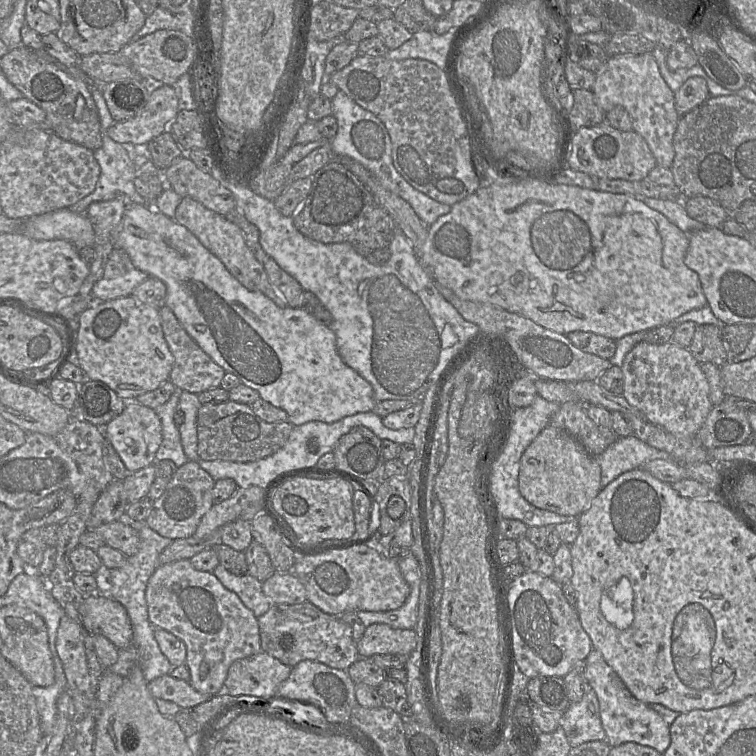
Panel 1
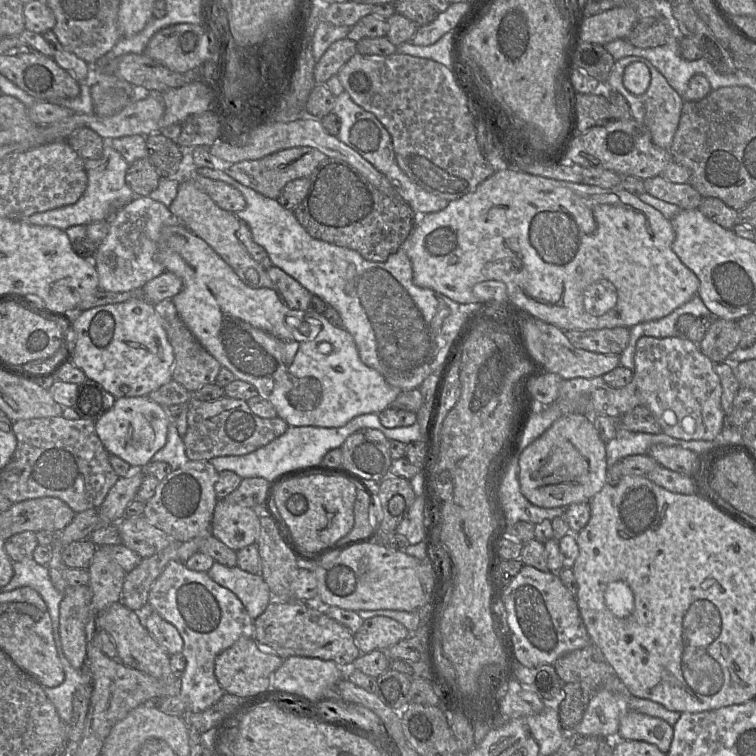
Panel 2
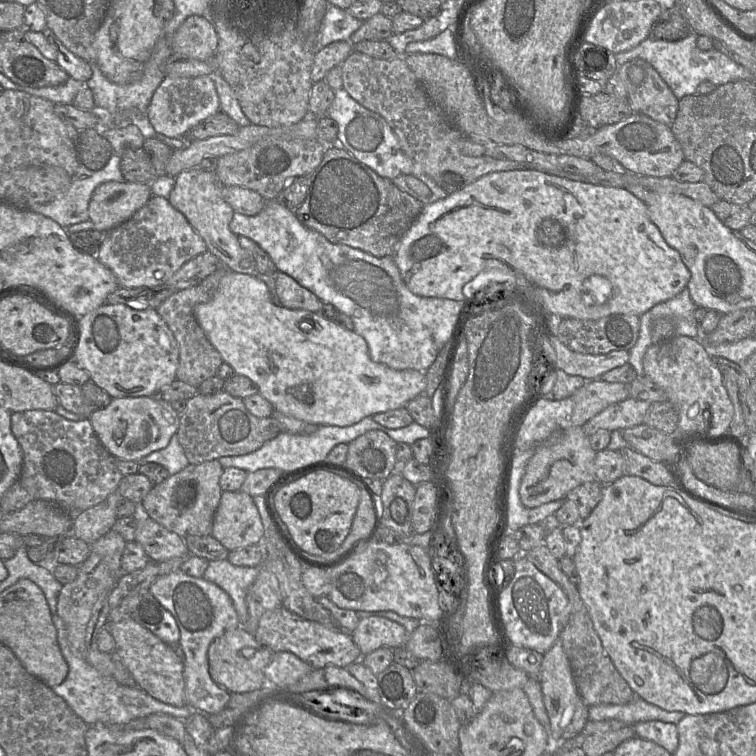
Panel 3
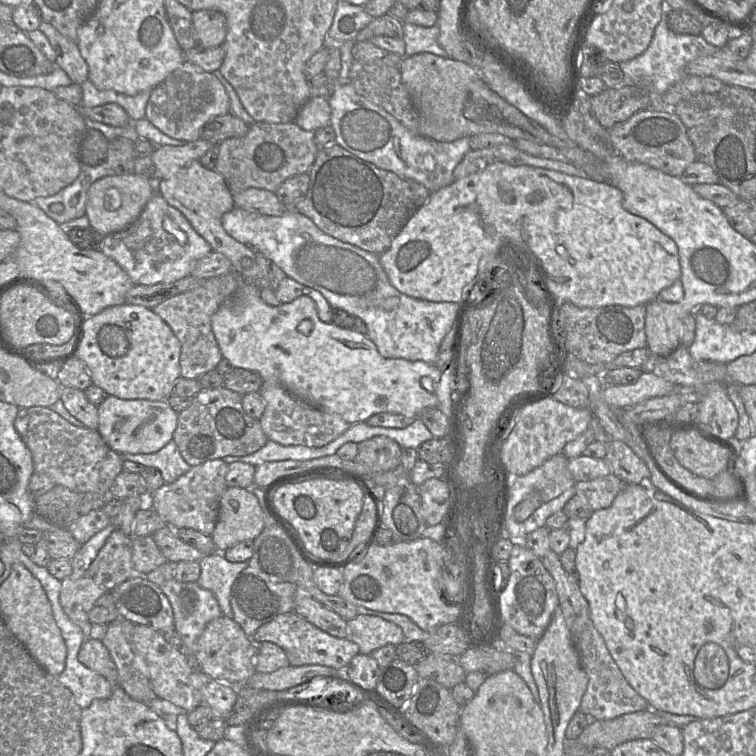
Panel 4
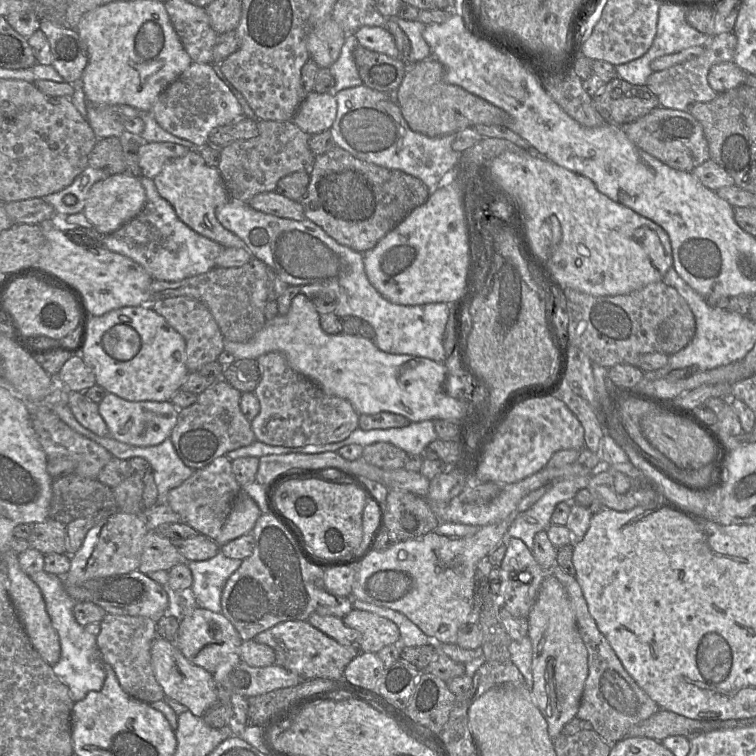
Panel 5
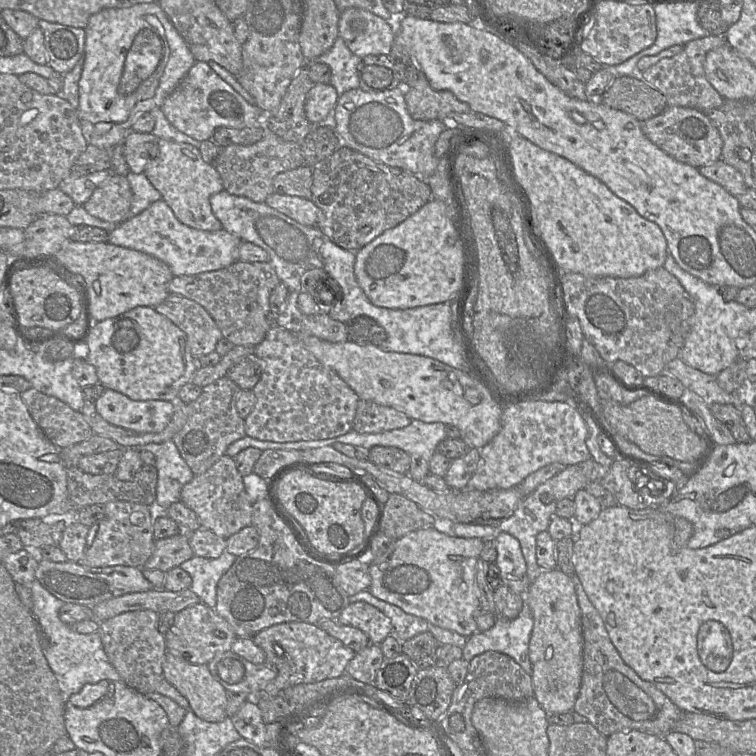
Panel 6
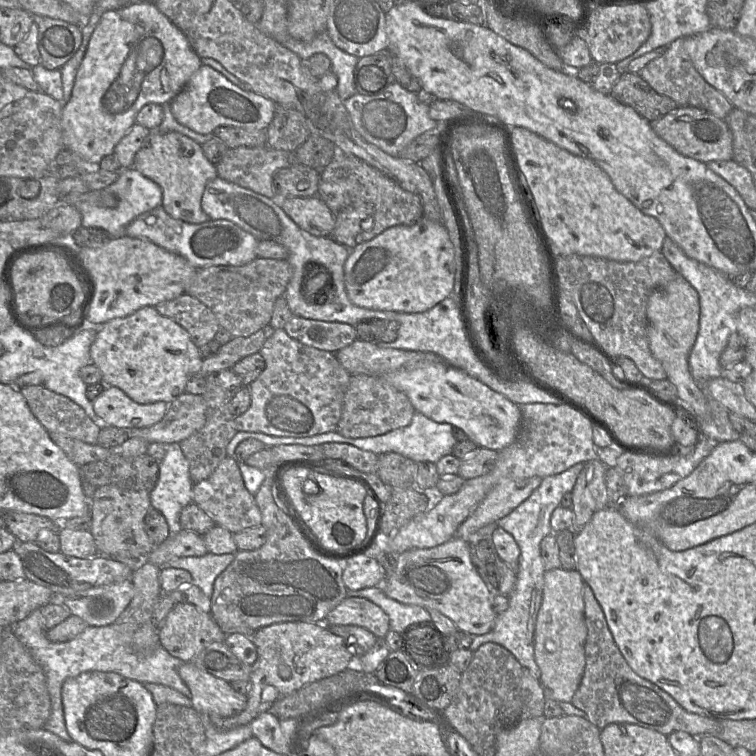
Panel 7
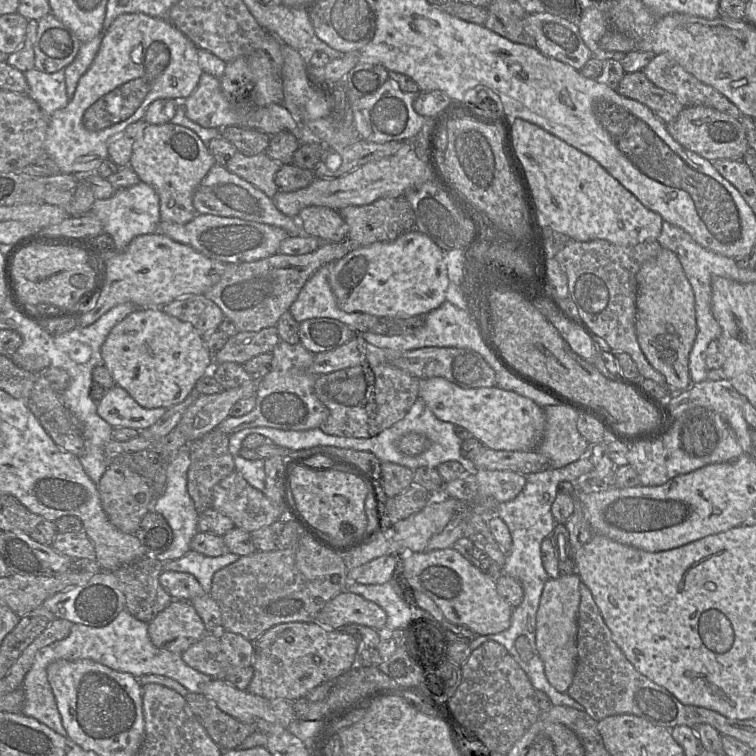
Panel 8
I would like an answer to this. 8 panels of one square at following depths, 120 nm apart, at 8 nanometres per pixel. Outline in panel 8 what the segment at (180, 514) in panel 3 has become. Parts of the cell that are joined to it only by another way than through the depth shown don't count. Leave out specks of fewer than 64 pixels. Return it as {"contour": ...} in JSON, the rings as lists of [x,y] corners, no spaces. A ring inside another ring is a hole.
{"contour":[[[236,470],[214,487],[212,508],[228,516],[235,527],[248,532],[269,526],[282,517],[281,507],[275,505],[264,492],[251,486]]]}

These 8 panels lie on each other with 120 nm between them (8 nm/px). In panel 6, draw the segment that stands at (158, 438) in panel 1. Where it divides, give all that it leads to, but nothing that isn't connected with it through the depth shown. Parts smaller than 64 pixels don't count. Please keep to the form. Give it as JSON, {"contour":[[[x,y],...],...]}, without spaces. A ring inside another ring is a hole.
{"contour":[[[106,389],[95,403],[96,411],[108,423],[137,433],[161,432],[169,424],[175,402],[135,401],[112,389]]]}

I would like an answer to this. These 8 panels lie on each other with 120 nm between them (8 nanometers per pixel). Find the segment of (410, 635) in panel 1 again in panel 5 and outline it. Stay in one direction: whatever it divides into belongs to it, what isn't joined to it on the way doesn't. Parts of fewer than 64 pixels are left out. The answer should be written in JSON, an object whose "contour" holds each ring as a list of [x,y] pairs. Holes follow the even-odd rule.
{"contour":[[[352,609],[343,617],[343,622],[360,633],[360,651],[377,653],[400,637],[393,621],[368,611]]]}

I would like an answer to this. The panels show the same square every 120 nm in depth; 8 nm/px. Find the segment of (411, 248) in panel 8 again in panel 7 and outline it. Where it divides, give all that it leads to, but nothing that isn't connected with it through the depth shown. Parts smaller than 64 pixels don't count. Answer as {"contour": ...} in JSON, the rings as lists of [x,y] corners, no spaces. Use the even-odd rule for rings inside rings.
{"contour":[[[424,217],[416,224],[398,225],[351,249],[344,264],[345,287],[351,302],[359,307],[401,313],[426,312],[450,296],[455,283],[455,250],[441,222]]]}

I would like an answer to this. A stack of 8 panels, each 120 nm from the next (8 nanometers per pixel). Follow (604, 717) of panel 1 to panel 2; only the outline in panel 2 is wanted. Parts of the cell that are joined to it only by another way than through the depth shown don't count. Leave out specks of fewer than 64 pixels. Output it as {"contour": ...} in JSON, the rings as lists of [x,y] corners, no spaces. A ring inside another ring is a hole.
{"contour":[[[629,710],[620,717],[616,739],[644,741],[667,754],[673,734],[673,726],[666,721]]]}

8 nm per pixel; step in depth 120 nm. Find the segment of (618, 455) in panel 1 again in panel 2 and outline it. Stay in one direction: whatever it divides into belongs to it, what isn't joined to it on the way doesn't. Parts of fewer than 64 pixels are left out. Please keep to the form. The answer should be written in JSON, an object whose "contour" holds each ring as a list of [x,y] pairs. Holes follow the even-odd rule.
{"contour":[[[617,428],[614,437],[606,443],[607,469],[619,460],[637,454],[648,454],[650,448],[657,444],[680,446],[679,439],[664,434],[633,432]]]}

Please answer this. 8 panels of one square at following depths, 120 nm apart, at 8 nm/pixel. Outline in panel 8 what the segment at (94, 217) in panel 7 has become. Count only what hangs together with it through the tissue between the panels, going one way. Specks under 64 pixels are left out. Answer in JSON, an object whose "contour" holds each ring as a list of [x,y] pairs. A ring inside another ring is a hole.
{"contour":[[[140,181],[131,187],[116,189],[108,199],[95,199],[89,213],[101,222],[103,231],[114,240],[114,251],[120,251],[135,237],[157,231],[160,222],[159,197],[150,185]]]}

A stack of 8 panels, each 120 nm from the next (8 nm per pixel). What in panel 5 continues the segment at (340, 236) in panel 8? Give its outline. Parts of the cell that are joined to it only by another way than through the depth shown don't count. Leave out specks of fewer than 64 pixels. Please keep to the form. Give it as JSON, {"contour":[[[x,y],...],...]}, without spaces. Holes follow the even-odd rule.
{"contour":[[[275,191],[255,195],[248,205],[260,212],[284,219],[302,221],[305,219],[303,207],[299,201],[288,199]]]}

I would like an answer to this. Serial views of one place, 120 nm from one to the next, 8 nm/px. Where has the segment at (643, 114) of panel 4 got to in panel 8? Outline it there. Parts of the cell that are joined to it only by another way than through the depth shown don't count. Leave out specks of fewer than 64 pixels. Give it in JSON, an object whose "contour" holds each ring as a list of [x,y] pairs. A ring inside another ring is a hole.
{"contour":[[[707,106],[685,107],[678,117],[667,124],[672,138],[685,149],[709,160],[743,160],[747,150],[745,128],[739,118],[731,117]]]}

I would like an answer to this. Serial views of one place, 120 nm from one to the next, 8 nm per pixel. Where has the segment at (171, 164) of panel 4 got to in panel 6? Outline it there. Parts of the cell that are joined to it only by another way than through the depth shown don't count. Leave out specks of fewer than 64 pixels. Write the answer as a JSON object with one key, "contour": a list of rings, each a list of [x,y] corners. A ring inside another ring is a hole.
{"contour":[[[129,131],[123,140],[124,157],[132,173],[143,173],[150,160],[149,147],[157,144],[158,137],[152,133]]]}

